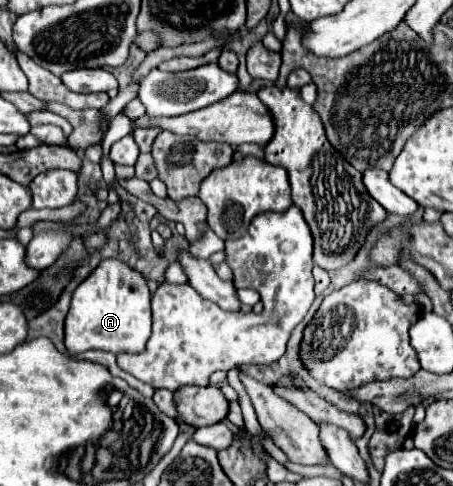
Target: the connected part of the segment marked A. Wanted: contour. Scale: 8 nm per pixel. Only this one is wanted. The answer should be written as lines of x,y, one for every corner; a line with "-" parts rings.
108,258
102,260
100,266
76,288
70,312
66,316
66,348
68,352
80,354
86,350
104,350
112,354
136,354
144,350
144,344
150,336
150,324
152,324
152,308
150,308
150,290
142,274
134,272
128,264

